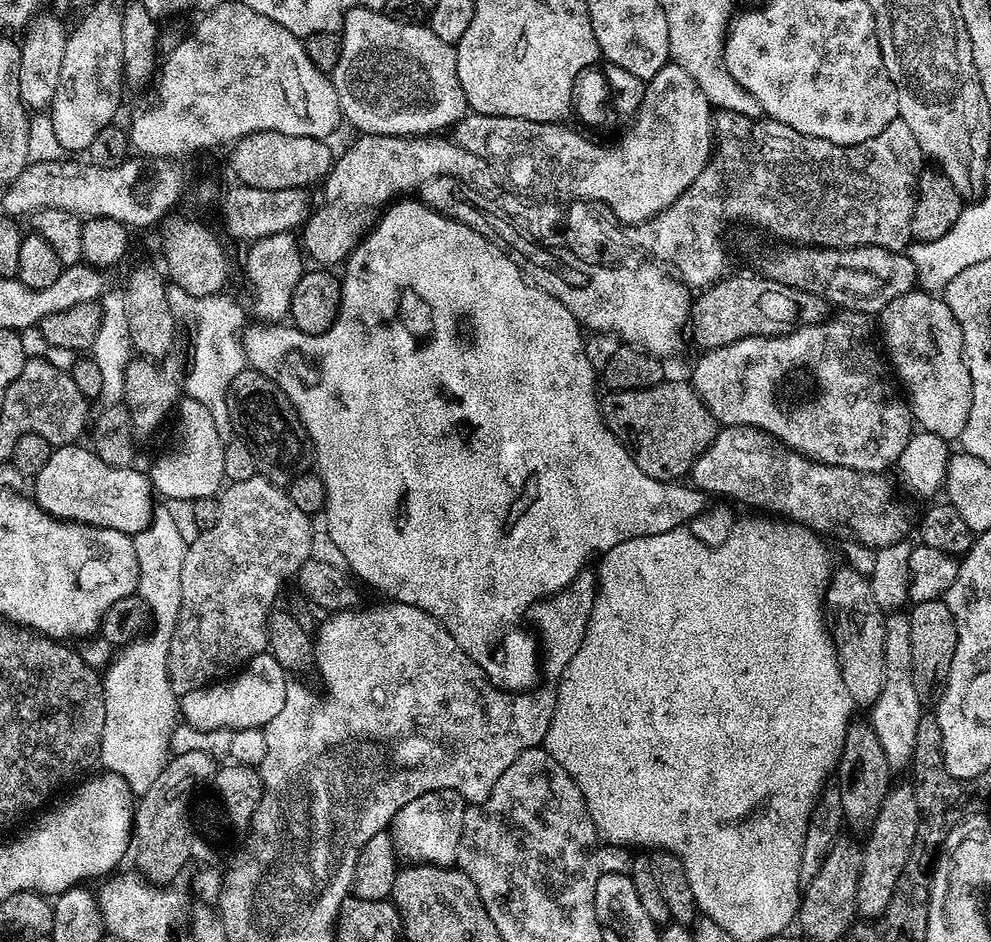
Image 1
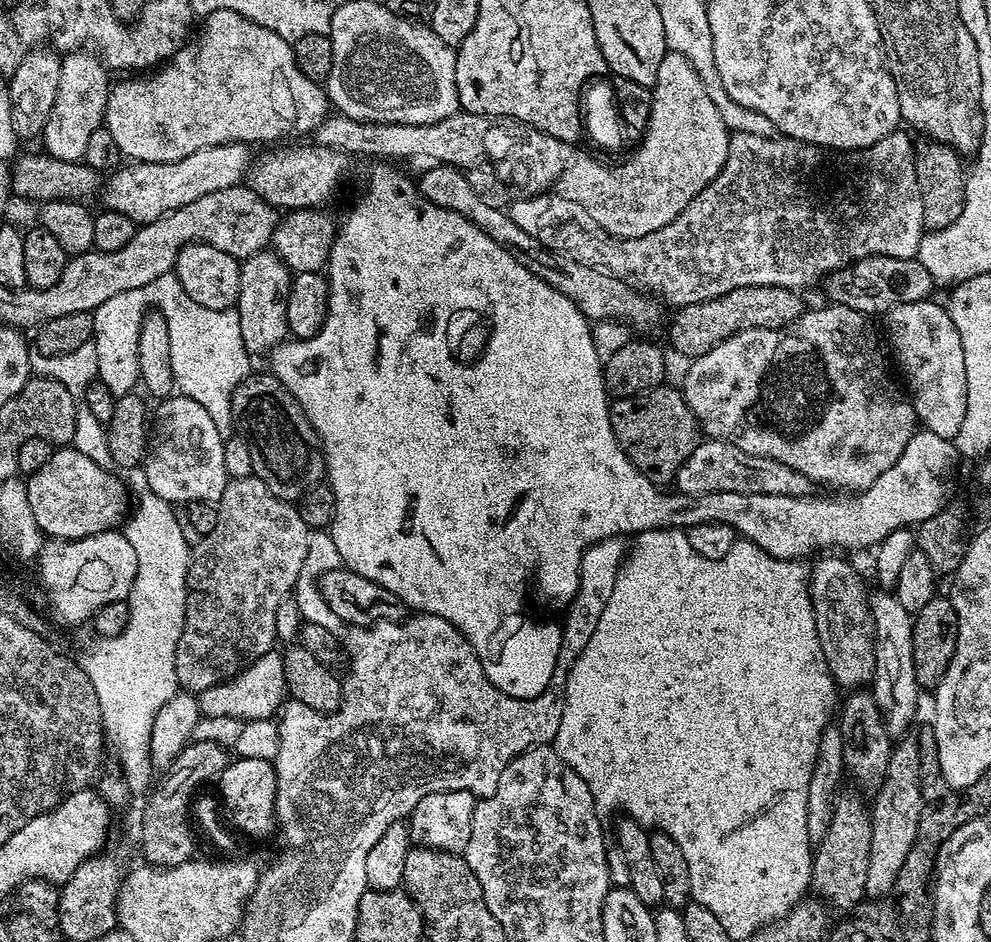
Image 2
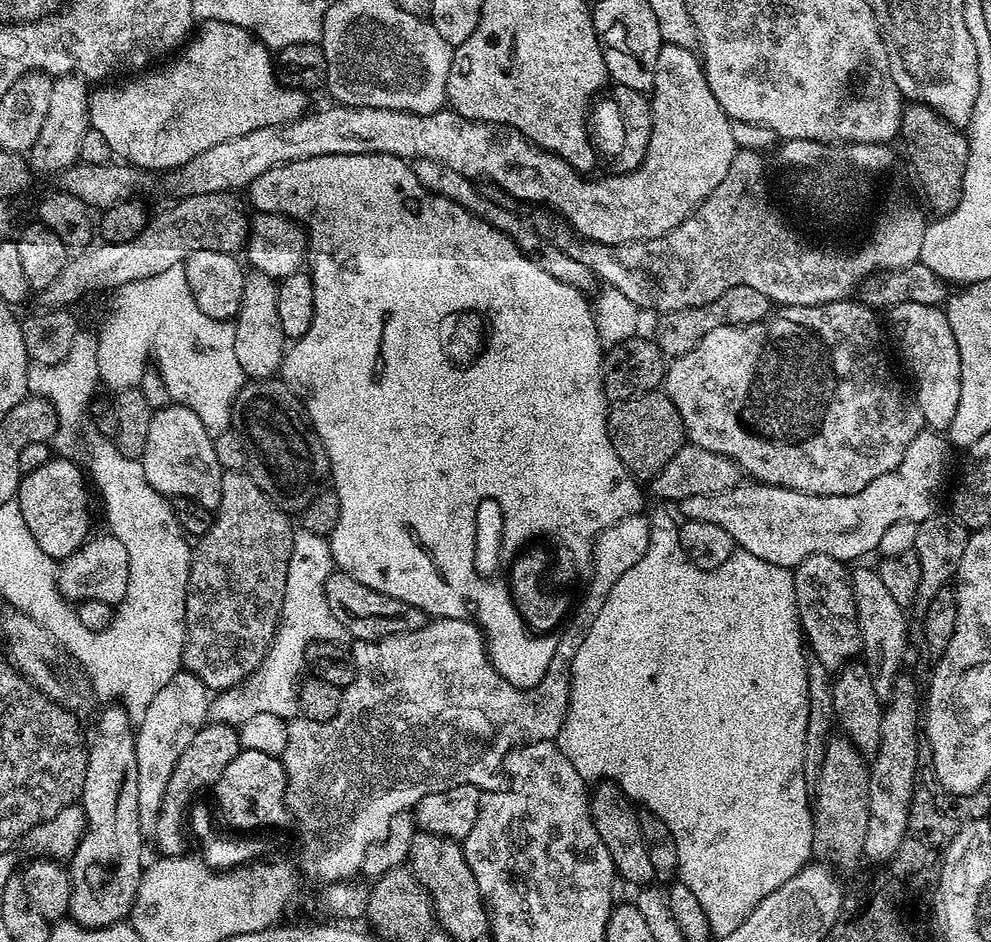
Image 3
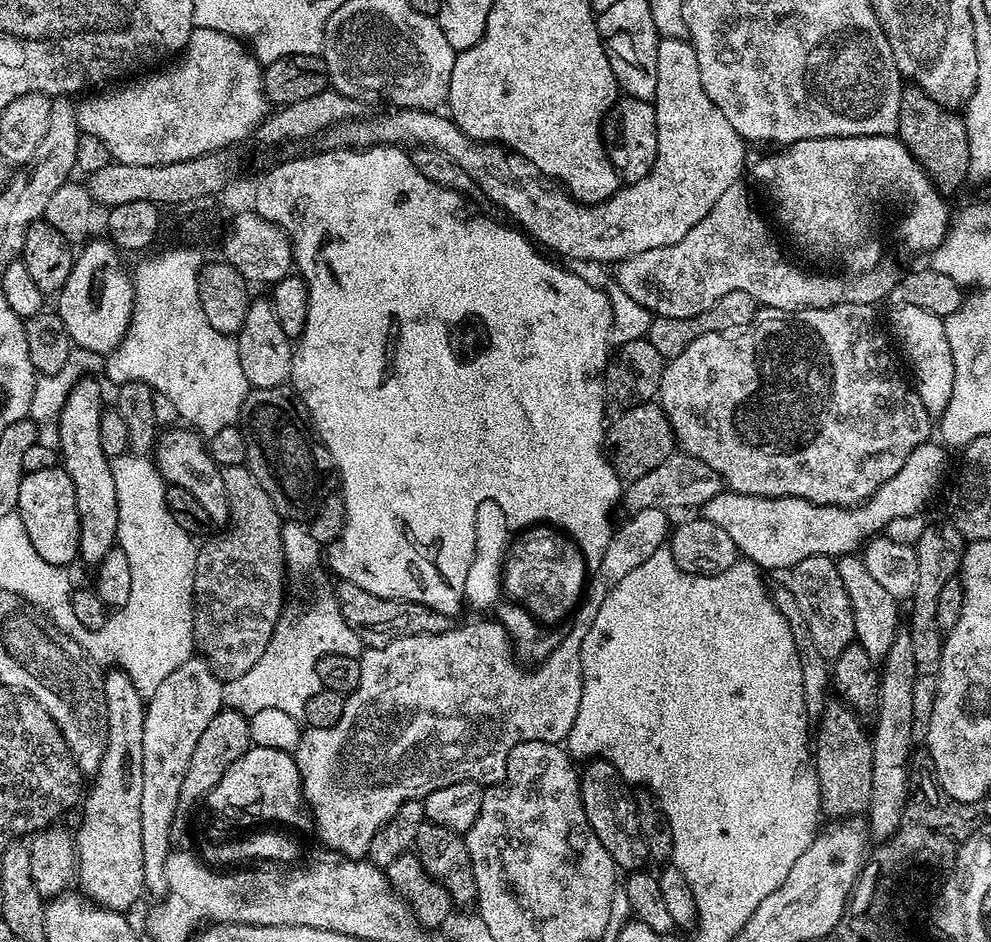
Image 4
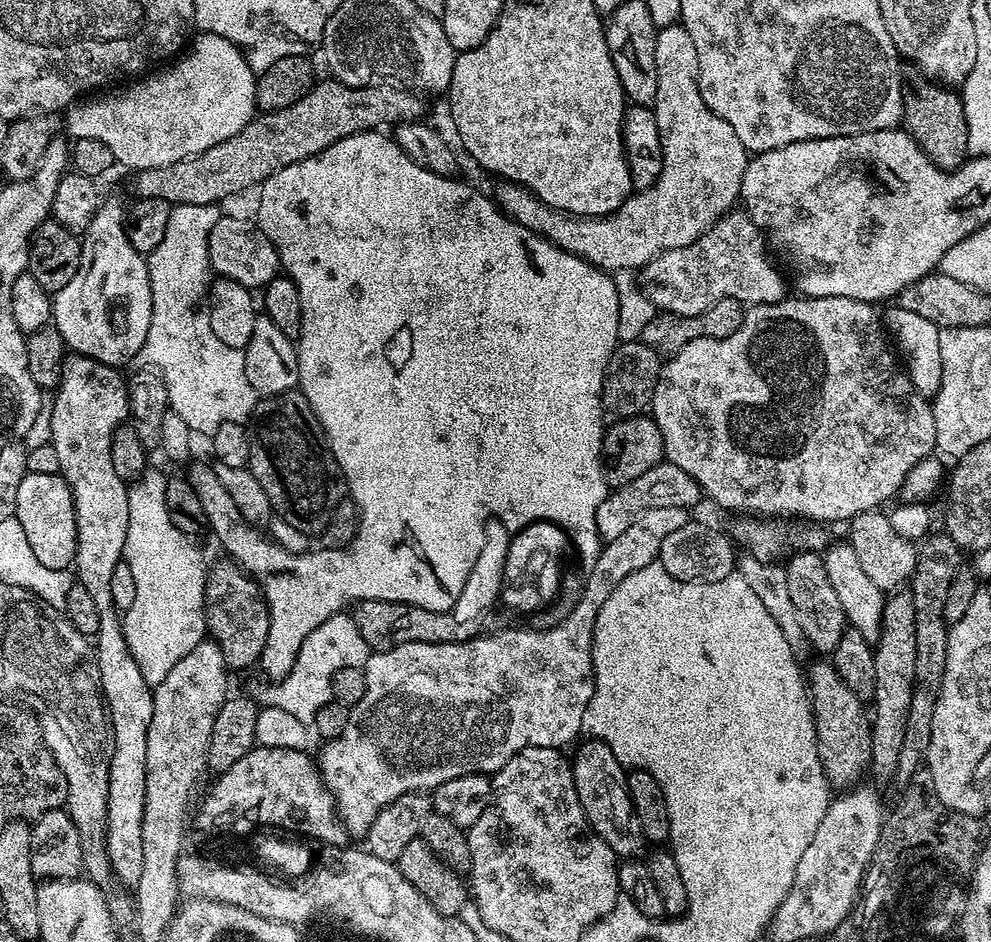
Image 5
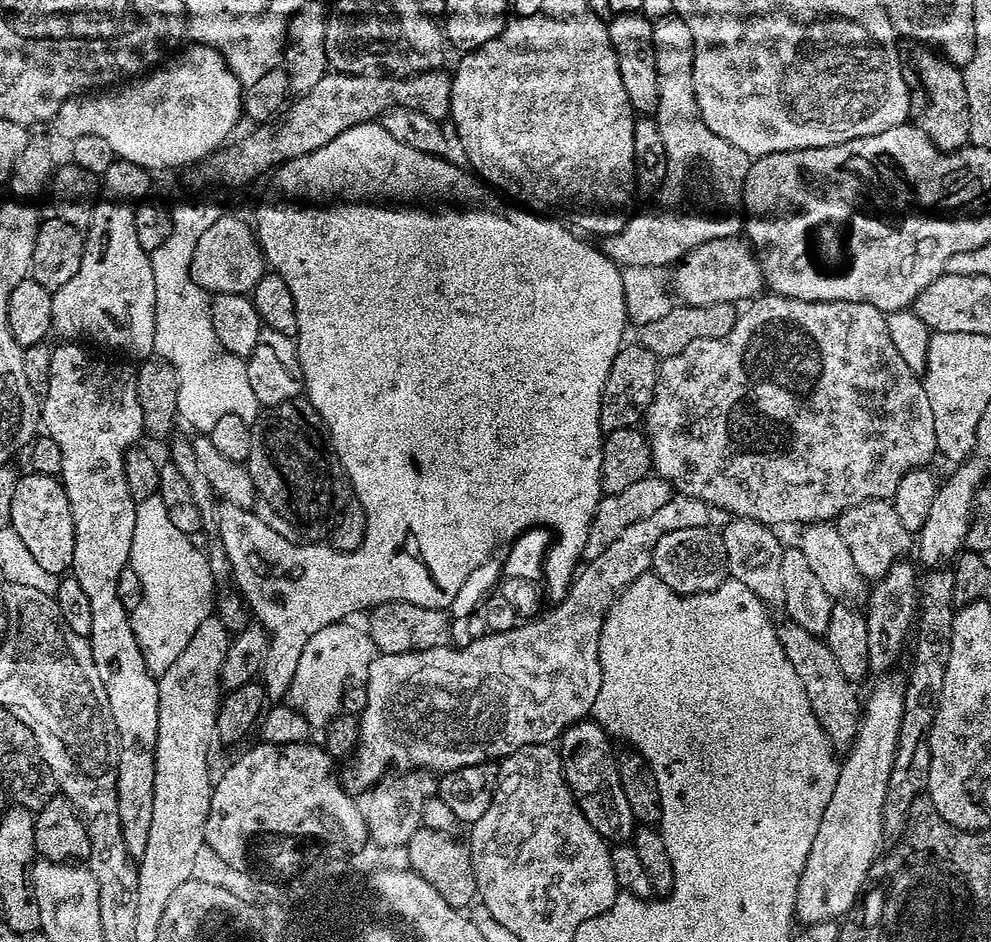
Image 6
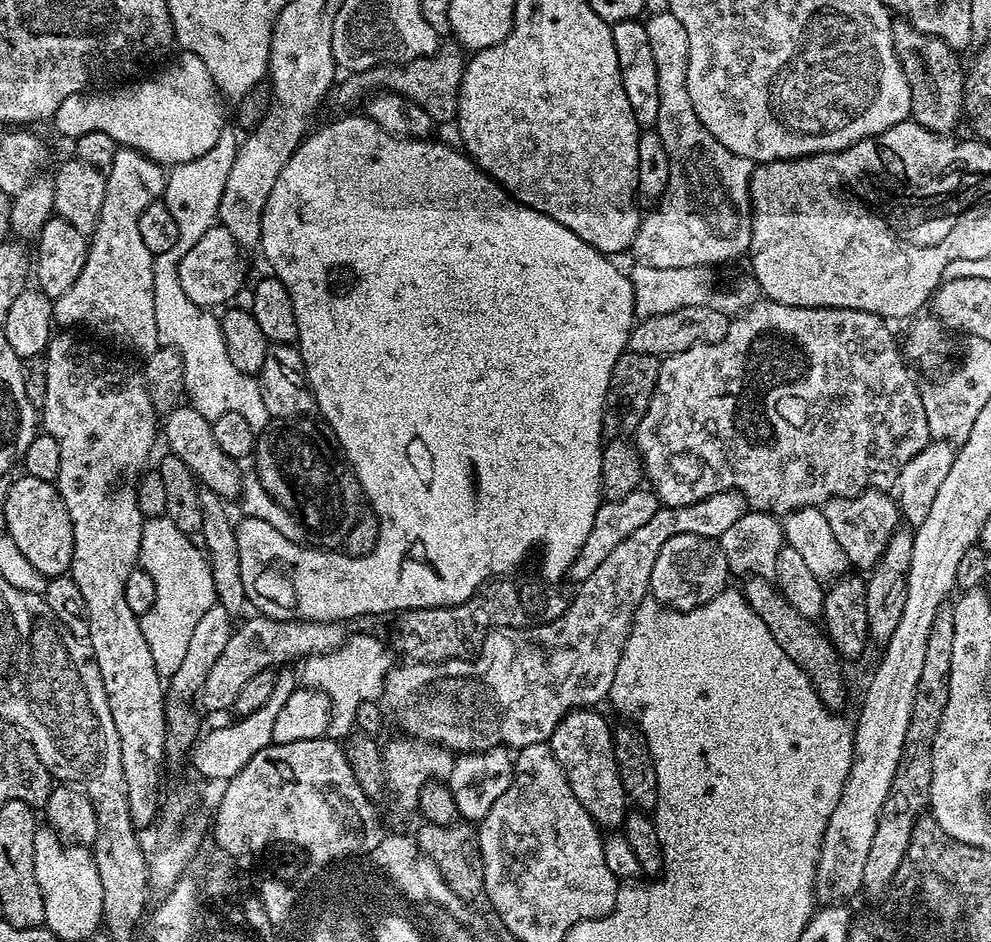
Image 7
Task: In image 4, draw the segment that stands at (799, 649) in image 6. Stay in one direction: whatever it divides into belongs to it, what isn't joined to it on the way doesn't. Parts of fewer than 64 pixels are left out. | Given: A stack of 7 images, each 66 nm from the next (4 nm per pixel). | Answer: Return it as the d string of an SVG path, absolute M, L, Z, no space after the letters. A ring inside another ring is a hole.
M832 702L825 703L824 709L822 710L822 714L820 715L820 719L818 721L818 727L820 727L820 729L818 729L817 732L815 729L814 732L814 767L816 769L816 777L818 778L818 786L820 787L821 813L823 813L825 817L832 816L828 818L839 822L849 818L856 818L861 814L867 813L868 803L870 802L870 782L874 778L874 770L872 769L872 738L869 729L867 727L863 728L863 726L860 725L861 717L857 715L857 713L853 712L847 704L843 702L835 703L836 704L832 704Z

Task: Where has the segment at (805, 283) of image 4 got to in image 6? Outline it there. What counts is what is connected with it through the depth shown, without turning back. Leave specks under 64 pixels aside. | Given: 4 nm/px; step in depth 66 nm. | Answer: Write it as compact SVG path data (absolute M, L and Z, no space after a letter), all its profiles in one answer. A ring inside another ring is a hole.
M728 237L726 239L711 240L687 253L683 260L674 267L674 274L670 276L670 288L675 299L685 307L706 306L720 304L742 304L754 300L765 289L764 275L751 245L745 239Z

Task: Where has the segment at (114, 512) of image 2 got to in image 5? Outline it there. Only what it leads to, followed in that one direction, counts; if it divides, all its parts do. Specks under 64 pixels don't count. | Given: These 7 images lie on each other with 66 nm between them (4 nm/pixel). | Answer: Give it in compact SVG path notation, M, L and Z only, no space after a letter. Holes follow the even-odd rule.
M28 471L18 485L18 506L14 519L20 523L26 534L26 542L30 542L30 550L42 562L42 566L50 566L50 570L68 570L76 559L76 511L72 491L63 476L59 474L34 474Z

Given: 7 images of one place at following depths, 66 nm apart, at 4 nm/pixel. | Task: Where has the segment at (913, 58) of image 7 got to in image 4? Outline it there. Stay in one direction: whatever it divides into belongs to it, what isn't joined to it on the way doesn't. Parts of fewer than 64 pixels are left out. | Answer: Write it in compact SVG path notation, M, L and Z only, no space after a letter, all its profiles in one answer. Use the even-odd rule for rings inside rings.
M910 83L901 87L898 110L898 138L920 163L920 169L940 193L958 191L963 186L964 179L972 172L968 131L963 115L959 111L942 107L938 102L934 102L934 98L930 98L930 94L926 94L926 90Z

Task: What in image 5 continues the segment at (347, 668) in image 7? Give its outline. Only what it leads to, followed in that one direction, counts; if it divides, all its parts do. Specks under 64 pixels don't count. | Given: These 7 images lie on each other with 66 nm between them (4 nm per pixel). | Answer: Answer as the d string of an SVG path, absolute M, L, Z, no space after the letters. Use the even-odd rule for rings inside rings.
M337 614L330 617L322 626L318 626L302 642L298 650L298 658L286 674L278 682L265 683L258 700L261 705L277 707L286 710L298 718L304 725L311 725L318 714L318 710L327 704L333 703L331 692L331 679L342 667L358 667L363 669L368 661L370 649L366 638L358 630L356 623L352 621L351 615Z

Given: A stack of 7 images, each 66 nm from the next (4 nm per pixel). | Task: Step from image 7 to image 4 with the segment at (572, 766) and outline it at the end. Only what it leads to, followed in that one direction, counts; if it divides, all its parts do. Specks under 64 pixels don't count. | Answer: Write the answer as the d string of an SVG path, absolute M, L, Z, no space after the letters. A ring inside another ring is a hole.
M593 758L583 765L580 772L580 797L586 810L586 818L594 834L598 834L598 842L606 846L606 854L610 854L617 869L624 874L643 869L646 865L644 863L649 863L650 857L642 838L636 802L629 785L625 784L610 761Z

